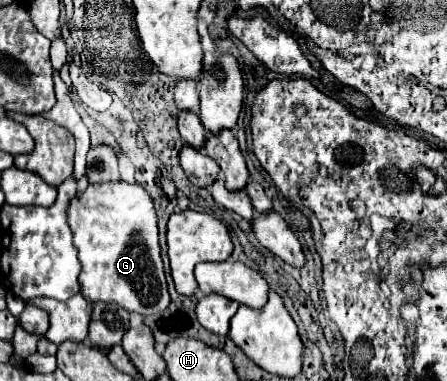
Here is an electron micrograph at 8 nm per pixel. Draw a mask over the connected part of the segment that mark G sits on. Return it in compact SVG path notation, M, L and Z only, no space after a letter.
M91 183L69 201L67 223L73 231L73 243L79 249L79 261L83 265L79 275L81 293L91 303L113 301L141 315L163 313L167 309L171 299L163 275L157 213L153 199L141 183Z

